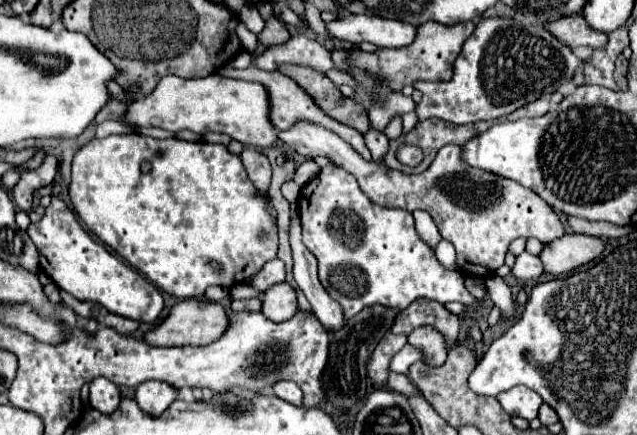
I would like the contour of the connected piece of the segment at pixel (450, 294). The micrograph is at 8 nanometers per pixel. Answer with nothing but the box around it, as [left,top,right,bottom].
[298,167,476,319]

